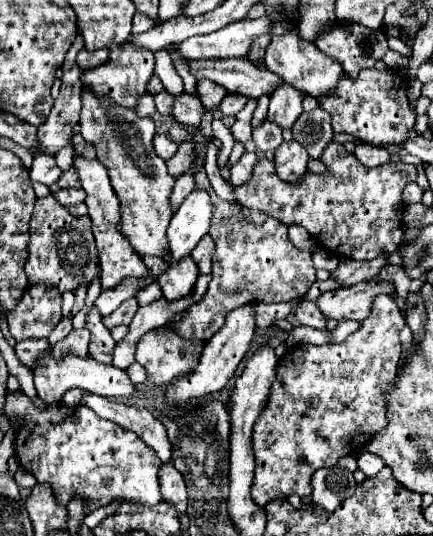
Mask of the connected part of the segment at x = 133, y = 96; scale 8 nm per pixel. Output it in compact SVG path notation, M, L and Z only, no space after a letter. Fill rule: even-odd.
M127 41L111 49L111 59L107 63L103 63L101 67L95 67L93 71L85 71L83 83L85 83L85 89L93 91L97 97L109 97L121 103L123 107L135 109L139 95L147 91L147 81L149 81L149 75L153 75L153 67L155 67L153 51L145 47L135 47L133 43Z

